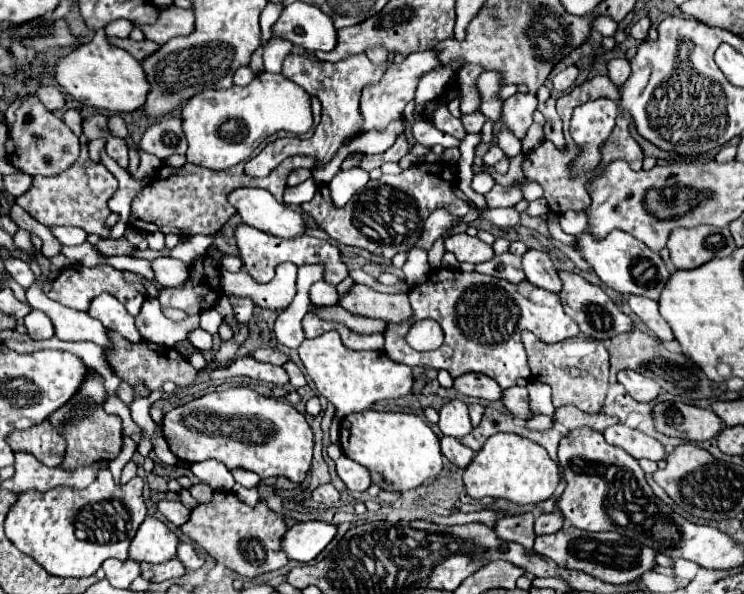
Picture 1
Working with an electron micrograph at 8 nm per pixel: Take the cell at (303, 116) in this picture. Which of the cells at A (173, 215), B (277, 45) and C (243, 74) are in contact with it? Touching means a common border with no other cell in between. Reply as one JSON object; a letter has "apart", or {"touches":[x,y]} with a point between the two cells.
{"A":{"touches":[211,168]},"B":{"touches":[272,72]},"C":{"touches":[245,84]}}

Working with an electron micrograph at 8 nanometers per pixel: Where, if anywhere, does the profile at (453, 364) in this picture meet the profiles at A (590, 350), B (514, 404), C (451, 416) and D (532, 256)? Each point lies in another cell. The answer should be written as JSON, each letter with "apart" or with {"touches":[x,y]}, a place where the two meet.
{"A":{"touches":[540,340]},"B":{"touches":[514,385]},"C":"apart","D":{"touches":[541,288]}}

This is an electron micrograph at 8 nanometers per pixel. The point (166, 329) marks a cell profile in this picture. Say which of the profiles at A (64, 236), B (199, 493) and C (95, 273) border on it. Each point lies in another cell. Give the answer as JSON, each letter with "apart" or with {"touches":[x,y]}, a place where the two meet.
{"A":"apart","B":"apart","C":{"touches":[140,307]}}

